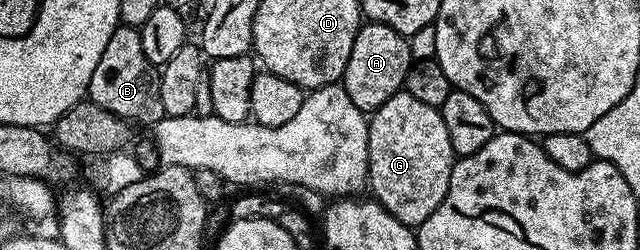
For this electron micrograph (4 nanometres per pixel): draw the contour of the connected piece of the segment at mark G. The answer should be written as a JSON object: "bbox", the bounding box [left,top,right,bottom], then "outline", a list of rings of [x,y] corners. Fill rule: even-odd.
{"bbox":[367,90,454,230],"outline":[[[401,90],[395,92],[381,108],[371,113],[368,121],[367,187],[370,189],[370,192],[372,188],[373,194],[371,193],[371,195],[374,197],[375,203],[382,205],[394,218],[398,218],[398,222],[402,222],[405,226],[413,230],[419,229],[420,224],[426,222],[426,218],[430,218],[430,214],[434,214],[434,210],[438,210],[438,206],[442,206],[442,198],[446,198],[446,190],[450,186],[450,174],[452,173],[453,163],[454,153],[450,146],[450,134],[446,134],[446,122],[442,118],[439,108],[426,106],[426,102],[418,102],[418,98],[414,98],[409,92]]]}

